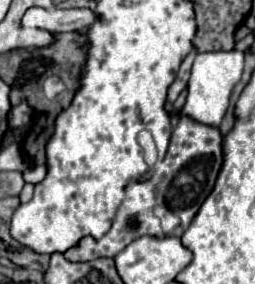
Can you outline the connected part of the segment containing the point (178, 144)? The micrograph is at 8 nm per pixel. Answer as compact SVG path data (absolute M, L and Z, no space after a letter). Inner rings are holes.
M183 115L177 123L177 127L171 133L169 149L163 161L155 163L155 169L149 179L143 181L129 181L125 187L125 197L117 209L117 215L113 219L111 229L101 237L83 237L75 247L67 249L63 255L69 261L93 261L99 257L115 257L119 251L123 251L131 241L151 235L151 237L163 237L161 221L155 217L153 209L157 205L165 205L181 219L181 229L187 229L191 219L197 215L203 201L209 197L209 193L215 187L217 175L223 165L223 135L217 127L207 127L203 123L195 123L195 119ZM129 219L137 221L135 229L129 229Z

